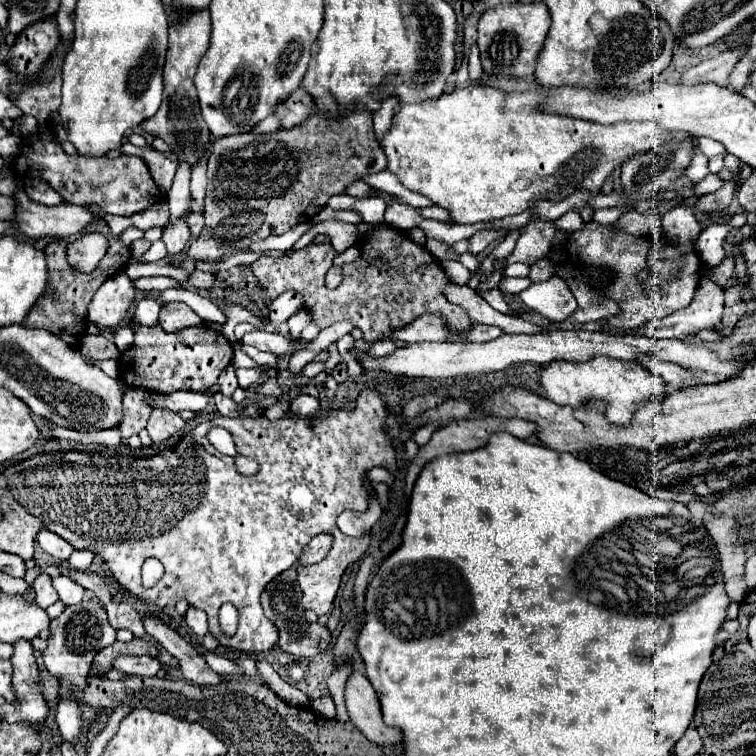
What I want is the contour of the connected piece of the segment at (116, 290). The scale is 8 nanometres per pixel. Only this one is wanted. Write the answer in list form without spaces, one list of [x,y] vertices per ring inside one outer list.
[[[121,271],[113,277],[109,277],[95,293],[93,301],[89,303],[87,309],[87,319],[95,325],[101,325],[103,329],[117,329],[131,303],[135,301],[137,289],[133,281]]]

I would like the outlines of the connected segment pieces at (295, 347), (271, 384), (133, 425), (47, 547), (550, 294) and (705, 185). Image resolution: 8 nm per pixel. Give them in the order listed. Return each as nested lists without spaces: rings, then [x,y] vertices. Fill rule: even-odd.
[[[251,331],[245,333],[245,343],[261,349],[261,351],[269,351],[275,355],[293,355],[301,349],[307,349],[311,343],[303,341],[303,339],[291,339],[289,335],[279,335],[279,333],[267,333],[267,331]]]
[[[269,379],[269,381],[265,381],[265,383],[263,383],[263,385],[259,385],[257,389],[259,389],[259,393],[263,393],[263,395],[273,395],[275,397],[281,397],[281,395],[283,394],[279,383],[277,383],[275,379]]]
[[[137,387],[137,389],[127,389],[123,395],[123,419],[119,423],[121,429],[121,443],[127,443],[127,439],[147,425],[149,413],[153,411],[153,405],[149,405],[149,391]]]
[[[41,531],[37,535],[37,543],[41,545],[41,549],[45,553],[49,553],[51,557],[55,557],[59,561],[69,559],[69,555],[73,553],[73,547],[65,539],[61,539],[59,535],[53,535],[53,531]]]
[[[557,275],[547,281],[529,285],[519,293],[519,297],[525,307],[541,313],[547,319],[567,319],[577,309],[577,301],[569,285]]]
[[[707,175],[703,181],[699,181],[699,183],[693,187],[693,191],[695,191],[697,197],[701,197],[701,195],[707,195],[707,193],[715,193],[715,191],[721,189],[723,185],[725,185],[725,181],[719,179],[717,175]]]

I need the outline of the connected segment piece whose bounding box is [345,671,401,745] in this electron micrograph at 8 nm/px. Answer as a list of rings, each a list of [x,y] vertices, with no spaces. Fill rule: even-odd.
[[[353,671],[345,683],[345,705],[349,721],[369,741],[377,745],[397,745],[401,741],[401,731],[383,723],[375,689],[361,671]]]

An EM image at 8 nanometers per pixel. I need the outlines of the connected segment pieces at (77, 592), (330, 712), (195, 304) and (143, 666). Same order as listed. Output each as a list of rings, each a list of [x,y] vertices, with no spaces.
[[[67,575],[55,577],[55,579],[53,579],[53,587],[57,589],[59,599],[61,599],[63,603],[67,603],[67,605],[71,605],[71,603],[81,603],[81,601],[87,597],[87,591],[85,591],[77,581],[73,581],[73,579],[67,577]]]
[[[319,697],[311,701],[311,707],[315,713],[319,713],[325,719],[335,719],[335,703],[331,697]]]
[[[167,289],[160,293],[162,306],[175,301],[184,302],[205,321],[219,324],[224,324],[226,321],[225,314],[201,293],[185,289]]]
[[[121,655],[113,661],[113,669],[117,671],[123,671],[127,675],[147,675],[147,677],[153,677],[159,669],[161,669],[161,663],[155,659],[155,657],[135,657],[135,655]]]

